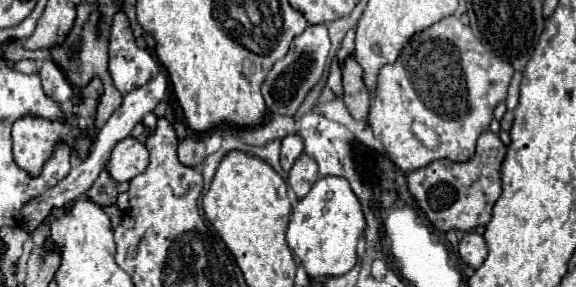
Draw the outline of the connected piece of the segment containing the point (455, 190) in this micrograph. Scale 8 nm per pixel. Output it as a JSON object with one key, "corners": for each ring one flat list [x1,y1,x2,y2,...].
{"corners":[[485,131,477,139,477,151,469,161,453,163,449,159,437,159,427,167,421,167,407,175,409,191,437,231,471,231,479,225,489,223,493,215,493,205,501,195,499,167,505,159,505,153,507,149,501,139,493,131]]}

